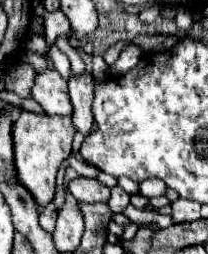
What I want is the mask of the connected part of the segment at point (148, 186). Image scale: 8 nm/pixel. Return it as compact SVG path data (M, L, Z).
M149 178L145 182L139 184L139 192L145 196L145 198L153 198L153 196L163 196L167 190L165 182L161 182L159 178Z

